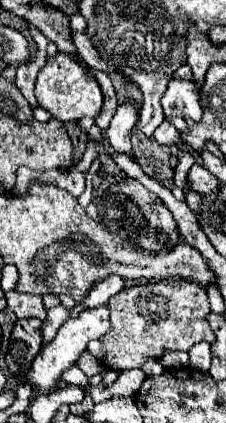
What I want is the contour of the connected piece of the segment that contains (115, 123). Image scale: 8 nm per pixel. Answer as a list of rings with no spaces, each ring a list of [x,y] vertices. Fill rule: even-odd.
[[[123,104],[117,108],[109,128],[105,130],[103,138],[109,142],[113,152],[123,154],[131,152],[131,128],[135,126],[135,106],[133,104]]]

